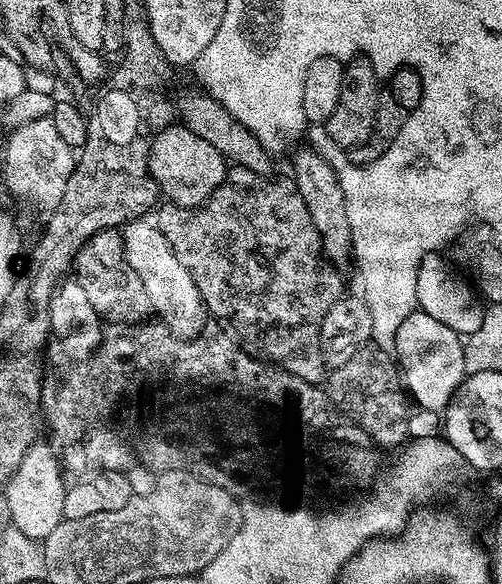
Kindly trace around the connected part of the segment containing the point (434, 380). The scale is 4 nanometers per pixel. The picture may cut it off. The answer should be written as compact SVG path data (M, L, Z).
M420 308L409 311L409 315L401 319L395 336L395 357L405 389L420 409L441 412L448 406L453 393L467 377L463 364L464 351L462 335L447 328L447 324L427 316L427 312Z

